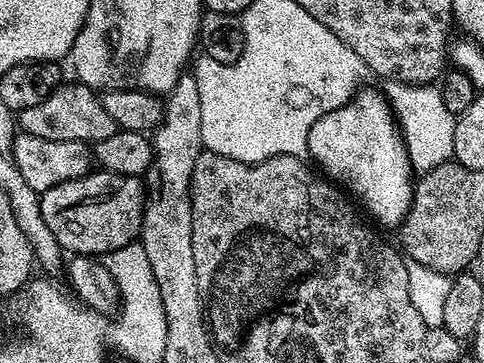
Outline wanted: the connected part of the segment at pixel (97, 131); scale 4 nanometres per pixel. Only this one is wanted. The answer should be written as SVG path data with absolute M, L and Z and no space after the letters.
M75 80L69 82L69 86L57 86L54 92L50 92L50 96L46 96L46 100L38 100L38 104L19 111L19 129L45 140L80 141L87 144L95 144L106 140L106 136L114 136L118 127L103 108L101 95L93 87L83 86Z

